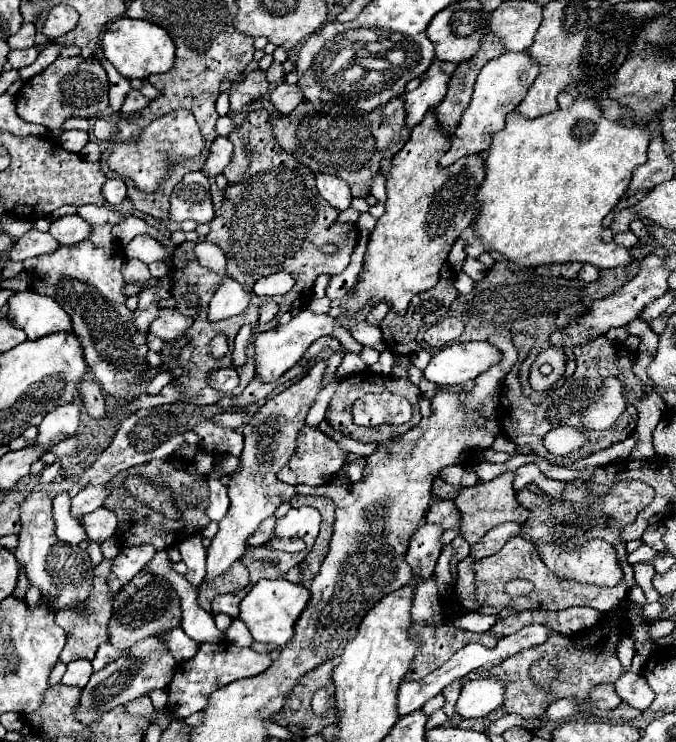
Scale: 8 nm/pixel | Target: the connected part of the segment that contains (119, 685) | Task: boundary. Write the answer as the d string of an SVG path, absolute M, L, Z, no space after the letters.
M149 636L149 638L141 640L141 644L129 648L125 652L125 656L121 656L121 660L115 660L113 664L105 666L101 672L95 672L91 676L91 680L87 682L87 686L81 692L79 704L73 710L73 714L81 724L89 726L99 716L103 716L105 712L113 710L119 704L127 704L129 700L145 696L155 688L167 688L169 680L173 678L173 672L175 672L173 656L169 656L169 652L165 652L165 644L161 644L161 638Z

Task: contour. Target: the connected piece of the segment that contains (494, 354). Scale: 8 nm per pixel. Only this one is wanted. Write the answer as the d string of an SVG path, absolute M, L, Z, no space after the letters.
M457 342L439 350L423 374L437 386L465 384L483 374L499 358L501 352L489 342Z

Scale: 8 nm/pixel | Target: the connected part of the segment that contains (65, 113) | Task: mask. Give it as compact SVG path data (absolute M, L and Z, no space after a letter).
M57 58L47 70L23 82L17 92L17 114L25 122L59 130L67 118L95 118L109 108L109 80L103 66L95 58Z

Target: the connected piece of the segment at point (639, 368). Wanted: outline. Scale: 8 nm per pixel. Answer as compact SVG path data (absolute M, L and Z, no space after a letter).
M637 354L635 364L633 364L634 374L645 384L654 387L653 382L649 379L646 369L650 365L652 358L647 354Z

